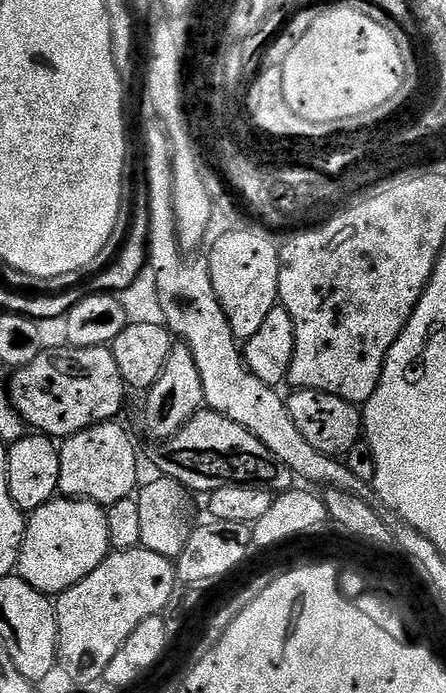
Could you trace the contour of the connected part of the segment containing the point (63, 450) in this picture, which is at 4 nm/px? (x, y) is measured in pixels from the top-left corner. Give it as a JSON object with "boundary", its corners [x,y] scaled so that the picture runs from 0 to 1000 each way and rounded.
{"boundary":[[[269,609],[213,612],[150,631],[132,642],[137,677],[130,678],[132,714],[173,722],[209,722],[240,730],[289,720],[307,709],[305,641]]]}

